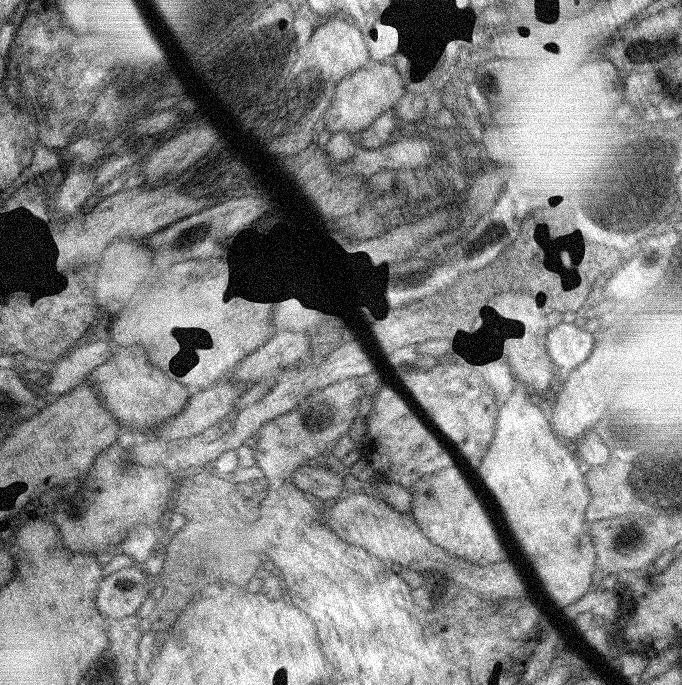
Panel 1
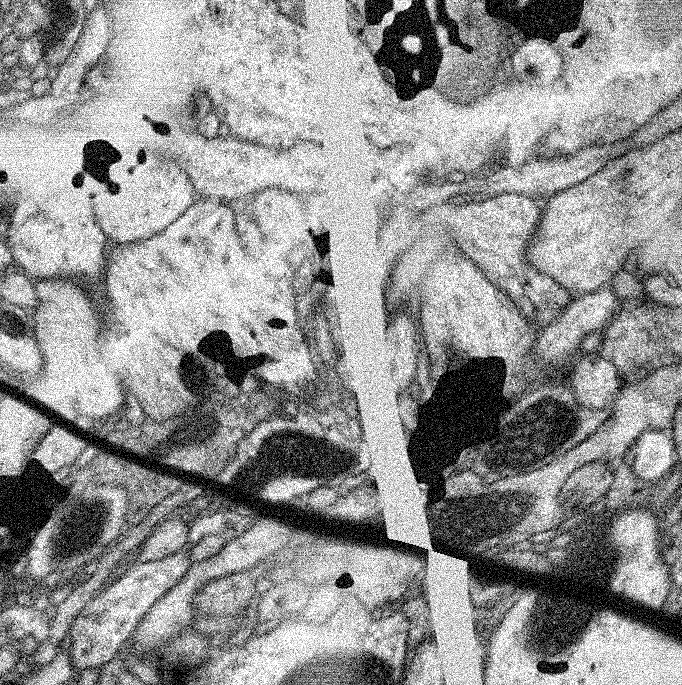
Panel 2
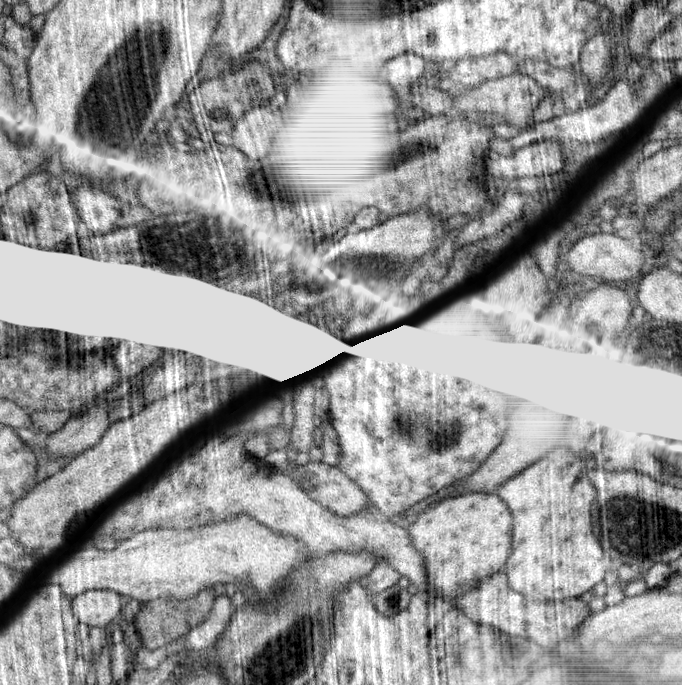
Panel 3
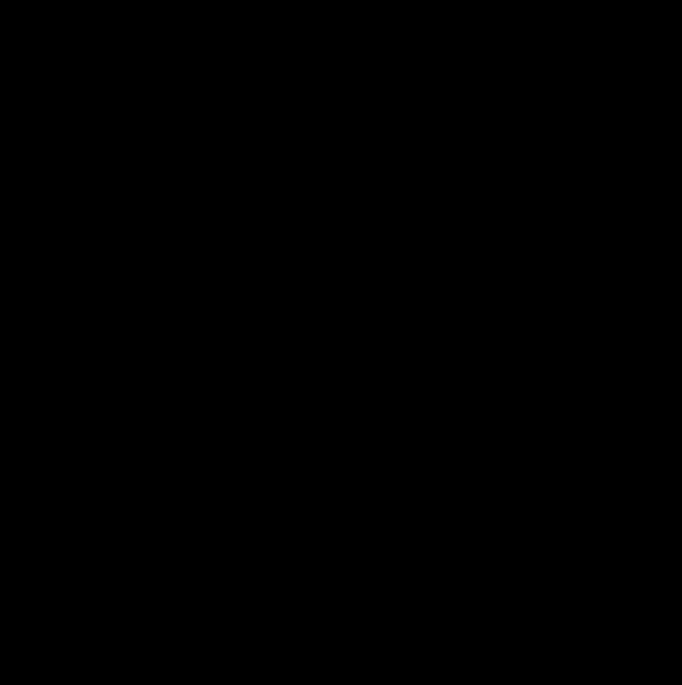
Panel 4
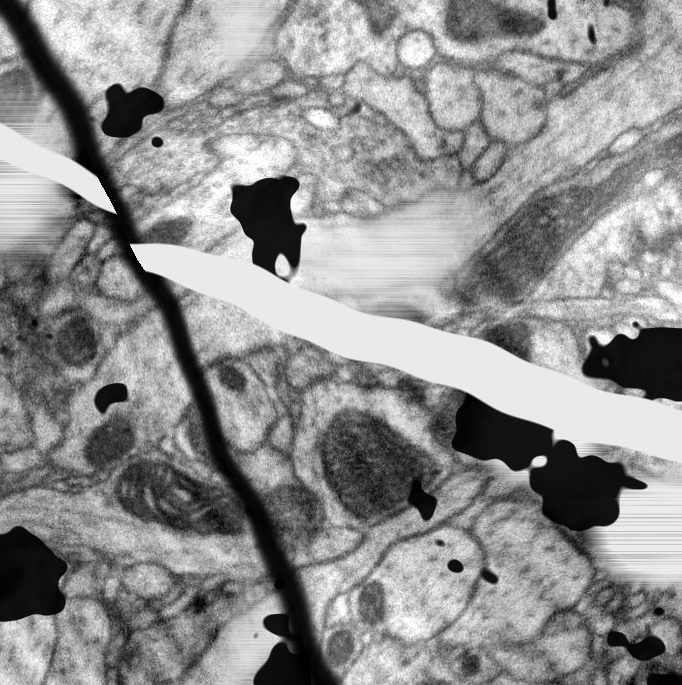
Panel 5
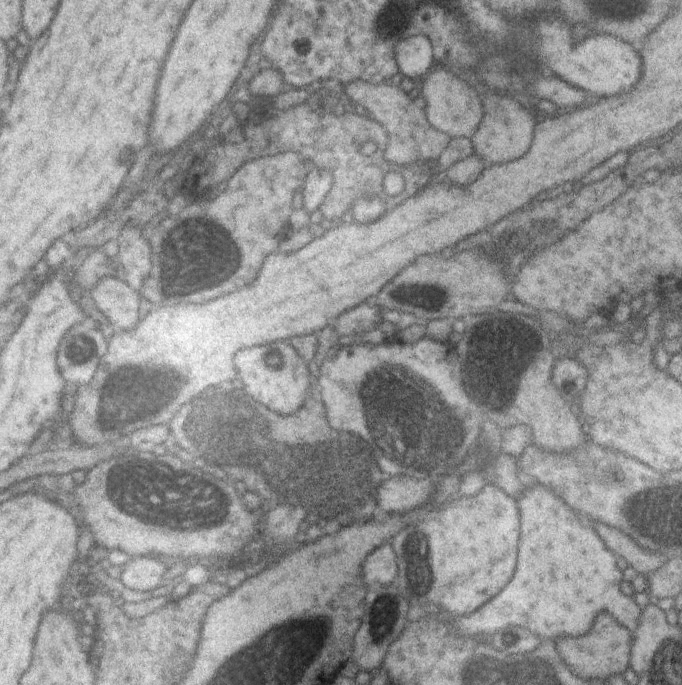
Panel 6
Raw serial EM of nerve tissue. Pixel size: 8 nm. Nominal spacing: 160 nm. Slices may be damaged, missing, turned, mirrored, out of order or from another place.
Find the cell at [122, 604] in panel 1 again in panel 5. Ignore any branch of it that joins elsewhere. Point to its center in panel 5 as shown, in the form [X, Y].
[143, 582]

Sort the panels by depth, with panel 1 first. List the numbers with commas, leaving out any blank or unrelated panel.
1, 2, 3, 5, 6

